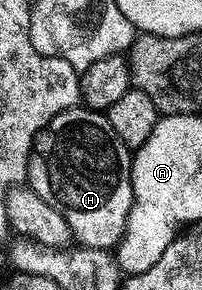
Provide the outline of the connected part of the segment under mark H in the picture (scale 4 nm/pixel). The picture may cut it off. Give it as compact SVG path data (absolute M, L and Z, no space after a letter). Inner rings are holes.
M85 106L67 108L65 112L56 114L48 125L48 132L55 136L51 144L42 149L31 151L30 161L26 167L28 186L52 206L68 222L73 239L83 248L100 248L110 250L122 239L126 229L126 218L130 214L130 207L134 205L134 191L130 185L132 175L132 152L120 138L116 138L116 130L112 130L109 115L100 112L91 112ZM70 159L70 172L74 176L66 176L61 180L54 176L50 169L50 160Z

